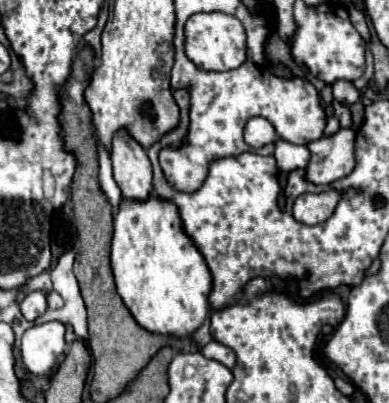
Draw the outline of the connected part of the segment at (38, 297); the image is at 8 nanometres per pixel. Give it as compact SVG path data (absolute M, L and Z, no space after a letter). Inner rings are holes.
M30 292L22 302L20 302L20 310L22 316L30 322L34 322L38 316L42 316L46 312L46 296L42 292Z

